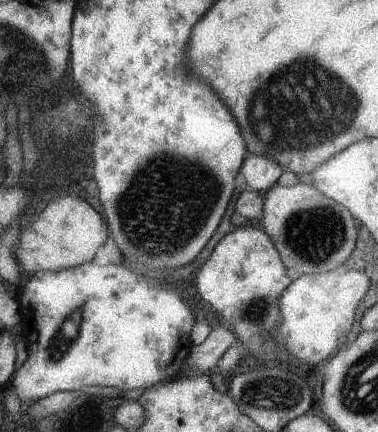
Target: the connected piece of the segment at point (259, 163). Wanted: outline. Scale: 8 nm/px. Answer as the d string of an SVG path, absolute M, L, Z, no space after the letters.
M249 154L239 166L238 173L243 175L247 189L258 191L263 195L277 183L279 175L285 170L274 161L258 154Z

